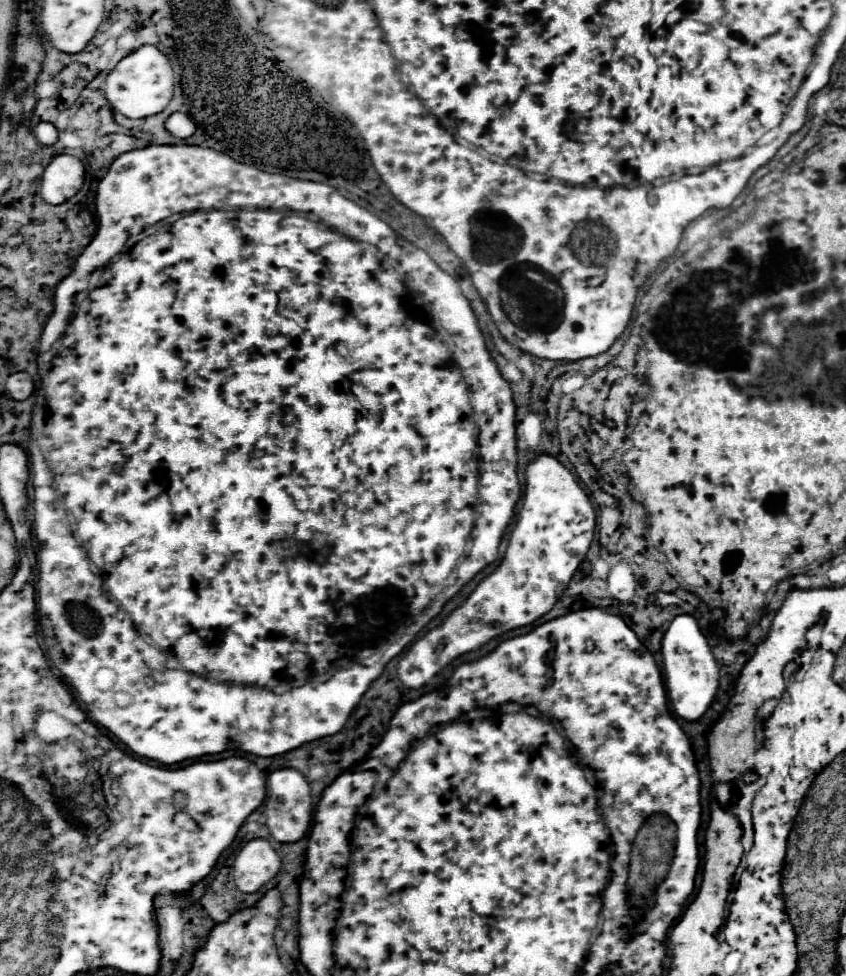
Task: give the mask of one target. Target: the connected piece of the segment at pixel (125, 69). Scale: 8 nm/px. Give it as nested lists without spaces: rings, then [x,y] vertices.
[[[143,45],[125,59],[121,59],[117,67],[107,75],[105,97],[111,107],[121,115],[141,119],[155,115],[167,107],[167,103],[173,99],[173,83],[175,79],[167,57],[157,47]]]

